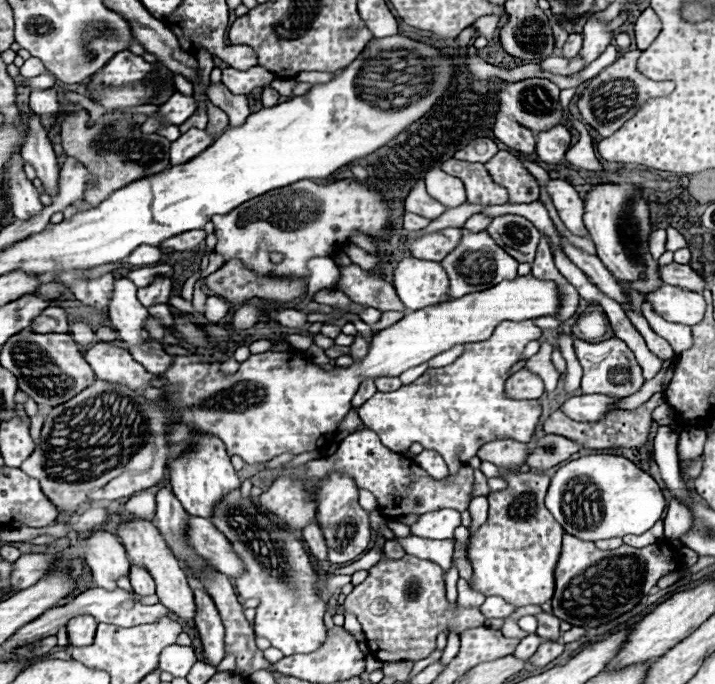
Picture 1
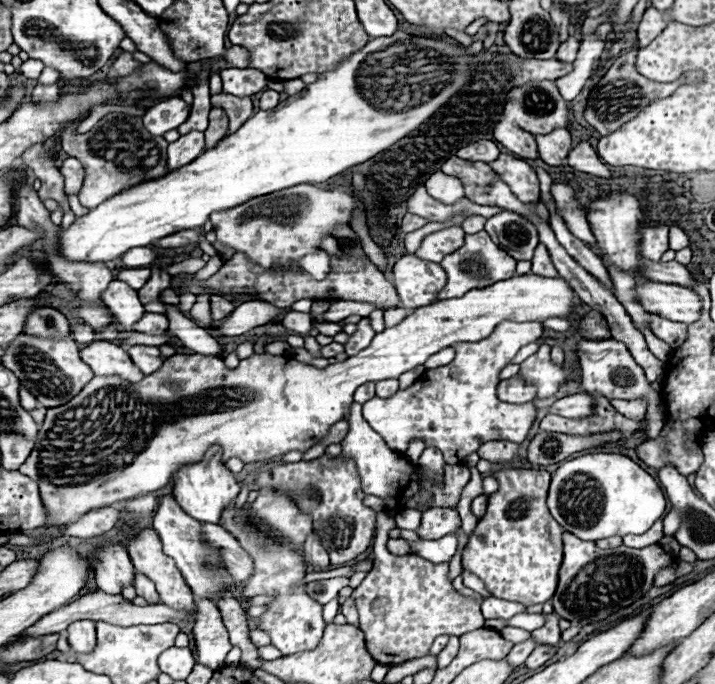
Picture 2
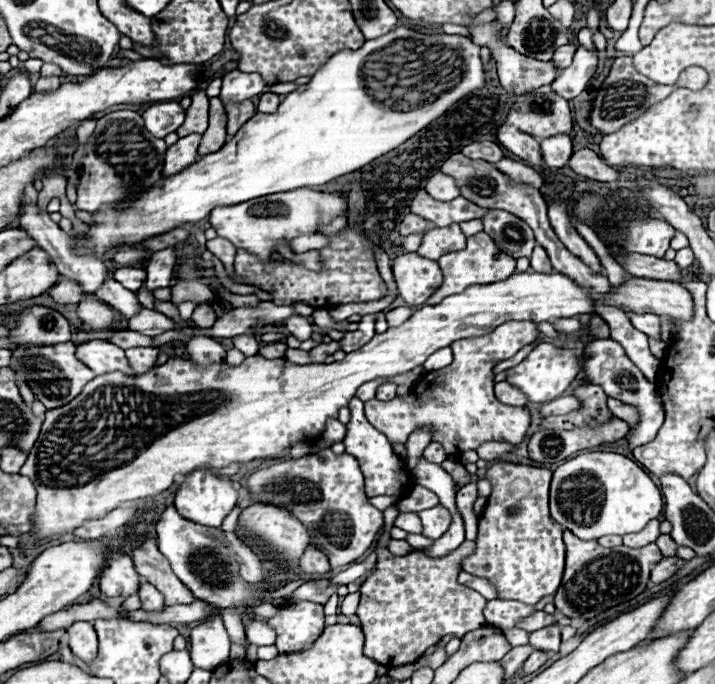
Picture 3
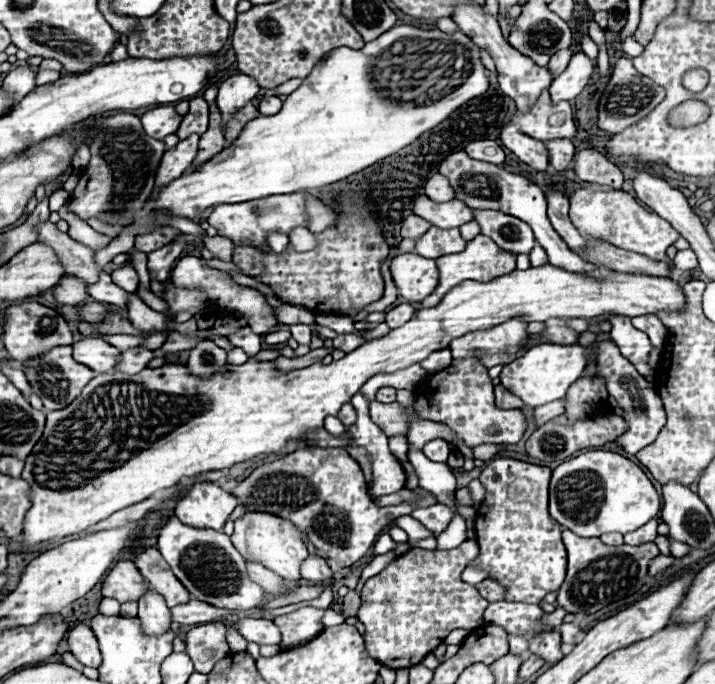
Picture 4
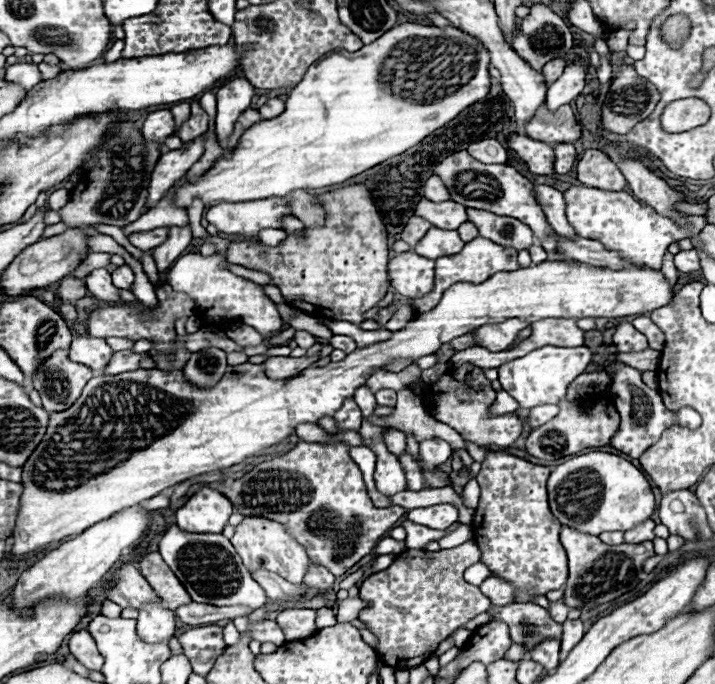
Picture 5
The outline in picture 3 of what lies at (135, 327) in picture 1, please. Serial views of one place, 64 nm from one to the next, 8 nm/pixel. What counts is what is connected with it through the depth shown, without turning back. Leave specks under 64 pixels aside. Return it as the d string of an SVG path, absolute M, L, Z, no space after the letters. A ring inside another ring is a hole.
M108 278L104 282L104 286L100 290L96 290L94 294L100 302L112 306L114 310L118 310L126 320L130 320L132 316L136 316L140 312L140 302L136 298L136 292L124 288L122 284L114 282L112 278Z

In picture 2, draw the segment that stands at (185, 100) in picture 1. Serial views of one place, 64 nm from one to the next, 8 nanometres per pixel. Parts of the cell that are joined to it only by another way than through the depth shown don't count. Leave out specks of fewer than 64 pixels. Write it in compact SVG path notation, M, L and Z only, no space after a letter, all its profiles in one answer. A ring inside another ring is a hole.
M180 96L168 98L156 106L152 106L146 114L144 114L144 128L154 134L154 136L162 136L164 132L178 128L182 122L186 122L188 114L190 114L190 104L186 104Z

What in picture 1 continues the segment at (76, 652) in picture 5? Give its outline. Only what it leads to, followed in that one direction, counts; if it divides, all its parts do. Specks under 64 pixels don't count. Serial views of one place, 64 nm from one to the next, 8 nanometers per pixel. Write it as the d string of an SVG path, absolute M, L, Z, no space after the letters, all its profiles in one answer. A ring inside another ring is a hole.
M80 614L74 616L68 622L68 638L72 646L88 646L90 642L94 642L94 634L96 634L96 618L90 614Z

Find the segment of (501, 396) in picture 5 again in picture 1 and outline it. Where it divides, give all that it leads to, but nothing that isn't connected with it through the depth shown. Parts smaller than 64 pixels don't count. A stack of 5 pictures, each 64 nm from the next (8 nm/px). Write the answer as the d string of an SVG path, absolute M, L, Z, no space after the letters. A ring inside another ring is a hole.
M520 368L506 380L506 394L518 400L532 400L544 394L544 384L528 368Z

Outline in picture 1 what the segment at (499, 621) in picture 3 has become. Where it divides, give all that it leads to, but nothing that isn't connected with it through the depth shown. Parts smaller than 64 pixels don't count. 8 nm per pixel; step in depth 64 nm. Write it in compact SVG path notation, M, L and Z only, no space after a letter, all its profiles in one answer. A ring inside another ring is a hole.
M488 596L484 600L484 604L480 606L480 612L486 616L486 618L506 618L514 612L516 608L510 606L508 602L502 602L502 598L498 596Z

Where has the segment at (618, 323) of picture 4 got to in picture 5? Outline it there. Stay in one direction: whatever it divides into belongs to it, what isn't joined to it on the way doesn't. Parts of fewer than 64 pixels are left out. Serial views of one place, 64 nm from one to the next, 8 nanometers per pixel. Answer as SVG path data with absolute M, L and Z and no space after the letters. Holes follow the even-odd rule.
M630 322L618 324L612 338L614 338L618 352L642 352L648 348L646 336L640 334L638 330L634 330L634 326Z

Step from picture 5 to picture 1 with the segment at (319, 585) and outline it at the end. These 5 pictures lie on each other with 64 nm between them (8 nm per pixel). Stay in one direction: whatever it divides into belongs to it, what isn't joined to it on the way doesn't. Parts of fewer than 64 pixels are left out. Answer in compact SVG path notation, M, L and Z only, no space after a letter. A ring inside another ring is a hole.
M316 516L306 524L306 528L302 530L302 536L304 536L306 548L310 550L310 554L314 554L316 560L326 560L328 558L328 546L326 546L326 540L322 536L322 530L320 530L320 524L318 524Z

